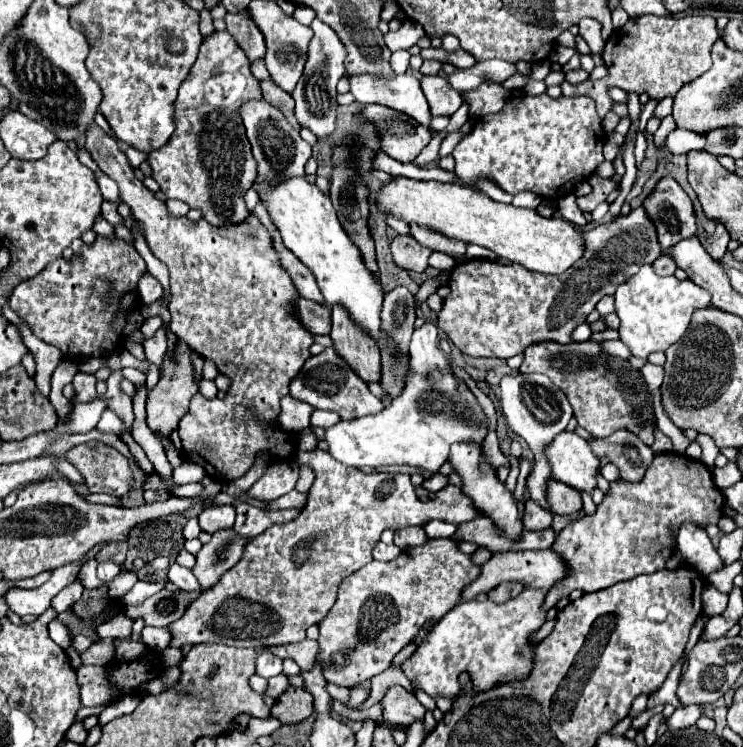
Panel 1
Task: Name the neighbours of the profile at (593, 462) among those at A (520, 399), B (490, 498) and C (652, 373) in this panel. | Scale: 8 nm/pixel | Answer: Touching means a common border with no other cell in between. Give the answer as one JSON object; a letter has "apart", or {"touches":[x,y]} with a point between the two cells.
{"A":{"touches":[546,454]},"B":"apart","C":"apart"}

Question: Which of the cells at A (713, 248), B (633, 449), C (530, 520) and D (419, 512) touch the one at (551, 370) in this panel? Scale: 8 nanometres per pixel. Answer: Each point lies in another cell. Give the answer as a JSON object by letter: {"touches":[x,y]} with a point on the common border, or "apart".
{"A":"apart","B":{"touches":[628,431]},"C":"apart","D":"apart"}

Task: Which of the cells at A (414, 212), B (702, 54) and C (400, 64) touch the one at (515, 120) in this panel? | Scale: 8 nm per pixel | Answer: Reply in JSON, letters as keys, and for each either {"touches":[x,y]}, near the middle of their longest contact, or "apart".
{"A":{"touches":[464,185]},"B":{"touches":[588,97]},"C":"apart"}

